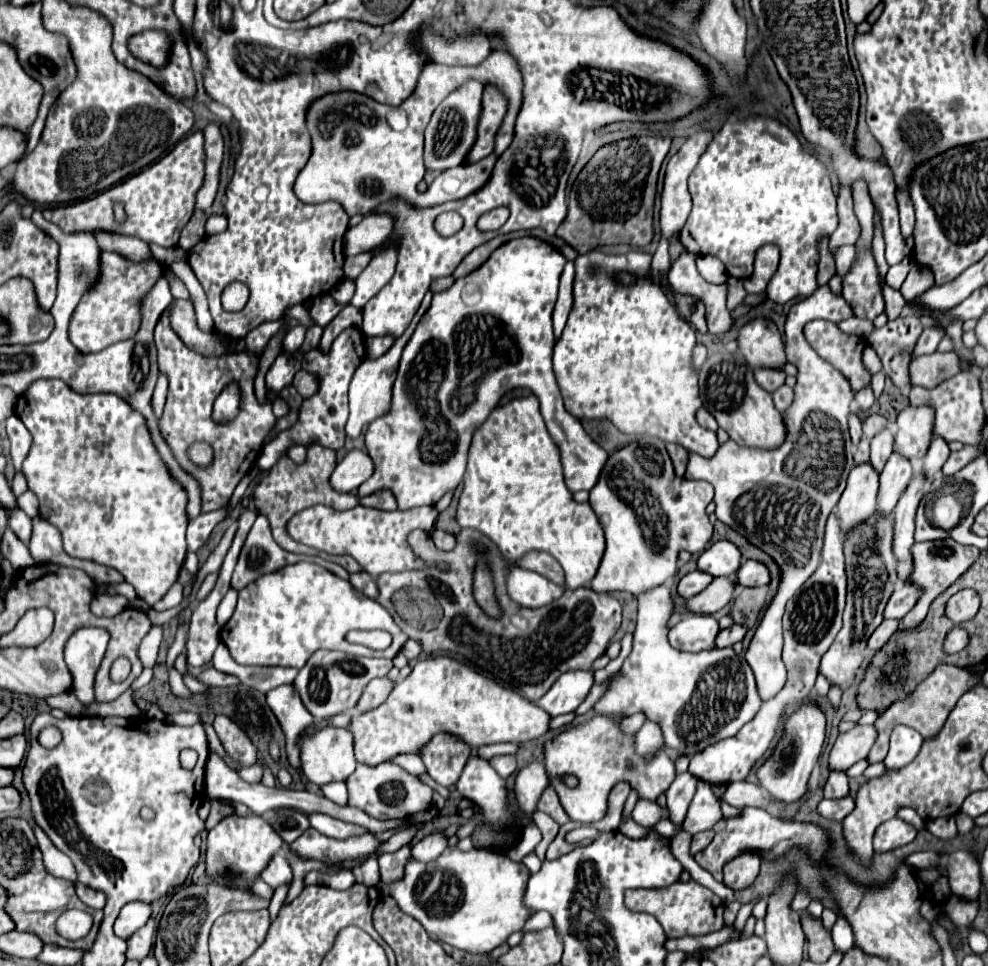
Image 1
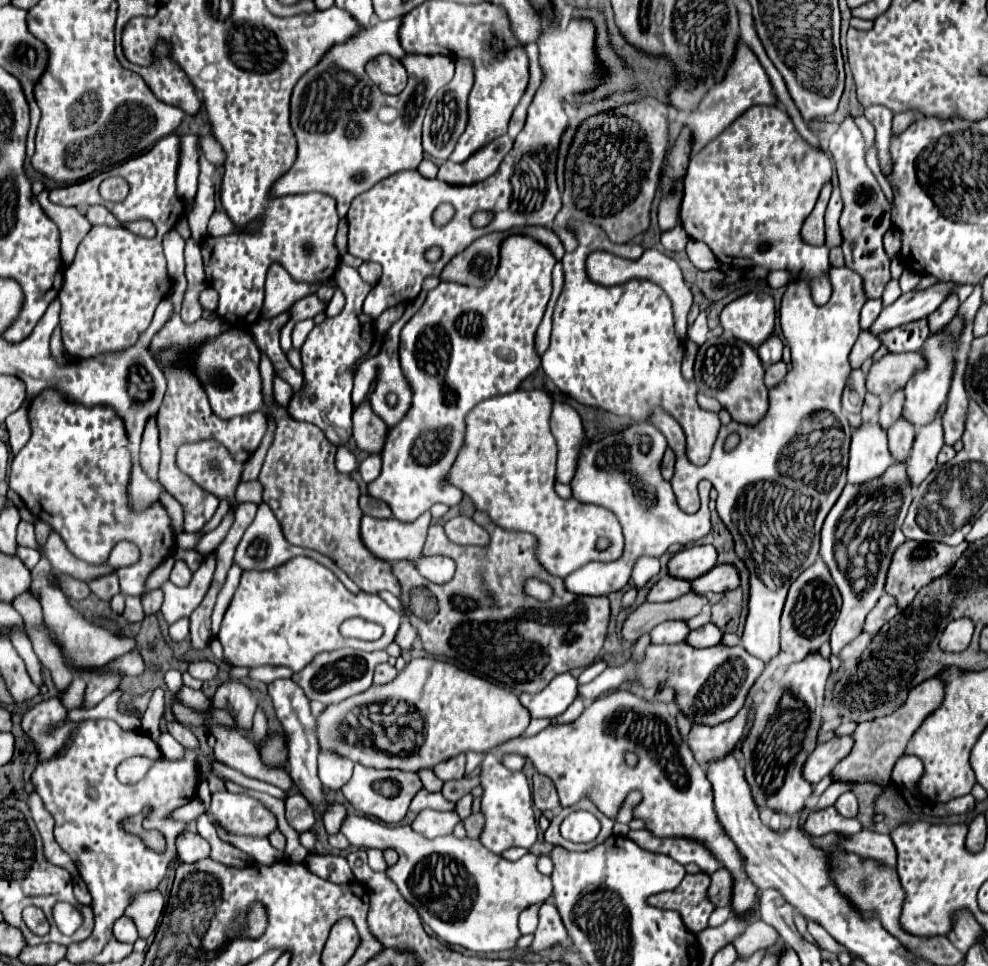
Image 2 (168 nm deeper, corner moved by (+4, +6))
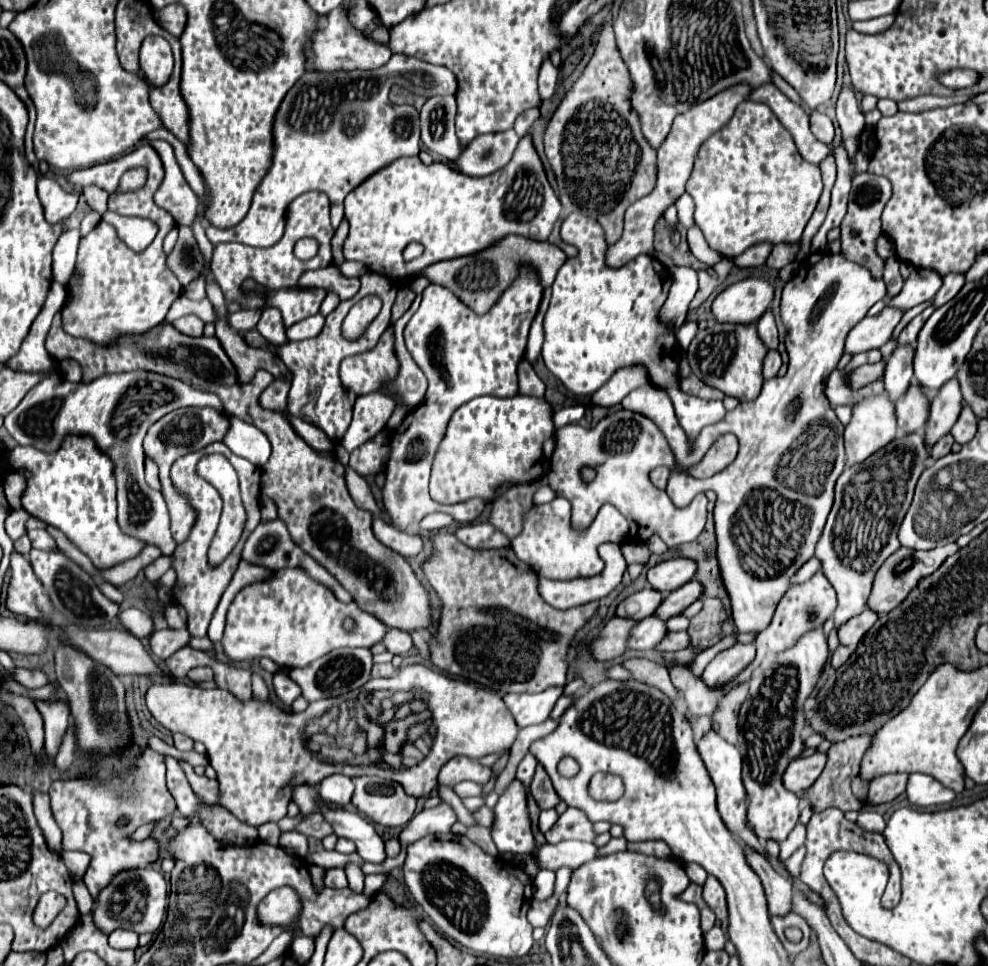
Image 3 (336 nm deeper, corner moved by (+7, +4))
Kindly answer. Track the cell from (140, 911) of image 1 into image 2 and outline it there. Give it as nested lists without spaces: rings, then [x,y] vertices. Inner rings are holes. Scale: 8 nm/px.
[[[120,916],[114,924],[114,936],[120,940],[120,942],[130,942],[134,944],[138,940],[138,932],[136,932],[136,926],[132,924],[132,920],[128,920],[128,916]]]

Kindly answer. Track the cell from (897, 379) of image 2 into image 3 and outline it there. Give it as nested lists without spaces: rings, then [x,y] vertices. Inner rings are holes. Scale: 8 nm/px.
[[[863,364],[863,366],[859,366],[847,374],[847,382],[849,382],[851,390],[859,390],[859,388],[875,382],[881,376],[883,376],[881,364]]]

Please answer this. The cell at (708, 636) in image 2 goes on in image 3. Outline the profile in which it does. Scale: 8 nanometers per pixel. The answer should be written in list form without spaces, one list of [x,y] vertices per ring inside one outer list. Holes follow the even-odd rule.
[[[669,632],[657,646],[657,652],[677,652],[689,646],[689,634],[687,632]]]

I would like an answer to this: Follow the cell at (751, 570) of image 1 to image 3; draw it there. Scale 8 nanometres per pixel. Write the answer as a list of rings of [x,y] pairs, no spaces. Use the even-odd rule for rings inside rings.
[[[691,580],[687,582],[685,586],[681,586],[679,590],[673,590],[669,592],[663,600],[661,600],[661,606],[655,610],[655,616],[661,618],[663,622],[667,622],[669,618],[673,616],[679,616],[681,610],[685,610],[695,598],[701,596],[701,584]]]

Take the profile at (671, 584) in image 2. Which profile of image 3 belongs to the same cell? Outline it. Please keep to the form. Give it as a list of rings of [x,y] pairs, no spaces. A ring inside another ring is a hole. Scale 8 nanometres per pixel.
[[[647,586],[643,590],[627,596],[623,602],[619,602],[619,606],[615,608],[615,616],[643,620],[647,616],[653,616],[653,612],[661,604],[661,600],[663,600],[663,594]]]

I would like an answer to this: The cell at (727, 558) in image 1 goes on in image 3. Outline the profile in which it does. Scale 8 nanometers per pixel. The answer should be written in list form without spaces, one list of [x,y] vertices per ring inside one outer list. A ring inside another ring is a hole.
[[[671,558],[655,564],[647,572],[647,582],[661,594],[669,594],[681,588],[685,582],[691,582],[695,576],[697,564],[689,558]]]

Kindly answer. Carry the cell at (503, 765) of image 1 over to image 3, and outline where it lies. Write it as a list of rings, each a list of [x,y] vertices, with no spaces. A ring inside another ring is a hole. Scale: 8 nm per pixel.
[[[527,754],[527,756],[521,760],[519,768],[517,768],[517,780],[525,786],[525,794],[527,794],[527,796],[529,796],[529,786],[531,786],[535,768],[537,768],[537,760],[533,758],[533,754]]]

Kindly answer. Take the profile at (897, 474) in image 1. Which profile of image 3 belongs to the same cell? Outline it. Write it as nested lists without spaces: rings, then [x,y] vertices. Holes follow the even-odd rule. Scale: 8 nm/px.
[[[911,384],[905,398],[897,400],[897,422],[901,432],[921,432],[929,420],[931,398],[921,390],[921,386]]]

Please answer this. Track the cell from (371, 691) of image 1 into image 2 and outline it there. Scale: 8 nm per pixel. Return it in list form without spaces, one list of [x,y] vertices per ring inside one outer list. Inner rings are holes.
[[[388,662],[378,664],[374,670],[374,684],[388,684],[390,680],[394,680],[398,674],[398,670],[394,666],[390,666]]]

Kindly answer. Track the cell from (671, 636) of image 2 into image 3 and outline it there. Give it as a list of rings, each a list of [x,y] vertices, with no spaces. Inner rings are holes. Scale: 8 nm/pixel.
[[[655,616],[639,620],[637,626],[629,632],[629,648],[631,650],[651,650],[663,636],[667,634],[665,622]]]

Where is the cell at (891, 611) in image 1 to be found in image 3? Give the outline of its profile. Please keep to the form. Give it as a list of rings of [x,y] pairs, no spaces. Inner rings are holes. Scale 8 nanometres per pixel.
[[[863,610],[861,614],[857,614],[857,618],[851,618],[849,622],[845,622],[845,626],[841,626],[839,632],[839,642],[843,646],[855,648],[857,642],[865,636],[865,632],[877,622],[877,614],[871,610]]]

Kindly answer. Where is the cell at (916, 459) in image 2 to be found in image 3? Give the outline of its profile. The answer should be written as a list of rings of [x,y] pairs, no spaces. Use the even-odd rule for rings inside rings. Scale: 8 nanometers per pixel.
[[[951,378],[933,398],[929,426],[925,428],[925,442],[933,446],[941,436],[945,436],[951,426],[957,422],[959,412],[963,408],[963,394],[957,378]]]

